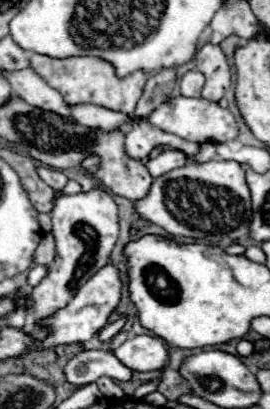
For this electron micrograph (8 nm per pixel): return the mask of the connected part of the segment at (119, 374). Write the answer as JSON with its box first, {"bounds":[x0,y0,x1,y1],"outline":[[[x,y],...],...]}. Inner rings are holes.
{"bounds":[63,350,131,386],"outline":[[[83,350],[75,354],[63,368],[65,378],[73,386],[87,386],[99,376],[109,376],[113,380],[131,380],[131,370],[119,364],[111,352],[105,350]]]}

